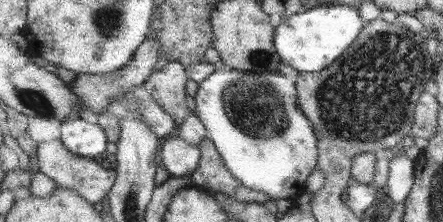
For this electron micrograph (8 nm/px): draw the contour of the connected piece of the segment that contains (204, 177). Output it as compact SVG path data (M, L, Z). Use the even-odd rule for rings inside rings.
M205 138L199 145L202 161L191 176L196 187L207 189L211 193L224 193L244 203L266 203L271 197L267 193L250 189L233 175L217 151L216 144Z

